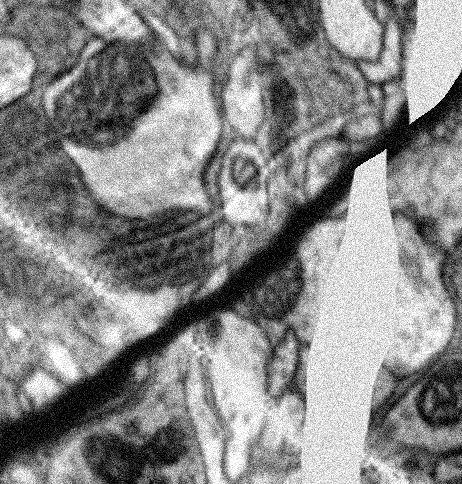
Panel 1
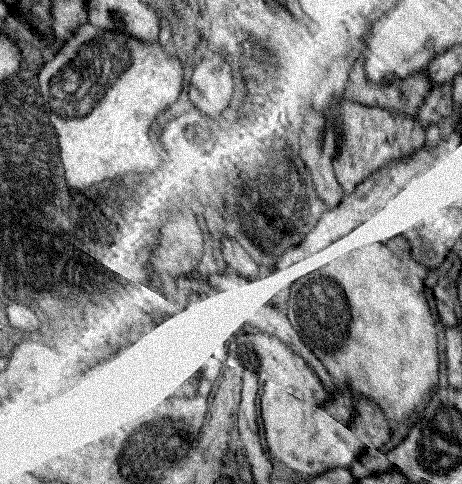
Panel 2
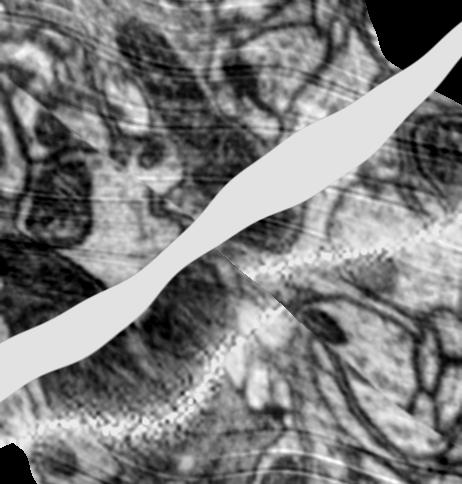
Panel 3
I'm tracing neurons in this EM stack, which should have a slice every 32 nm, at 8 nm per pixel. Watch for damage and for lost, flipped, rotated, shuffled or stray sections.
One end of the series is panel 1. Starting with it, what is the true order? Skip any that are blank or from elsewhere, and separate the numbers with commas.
1, 2, 3

